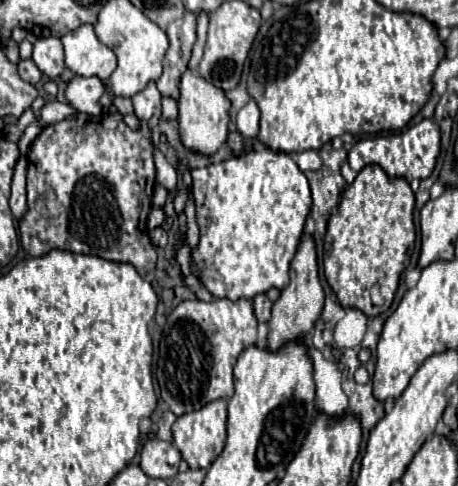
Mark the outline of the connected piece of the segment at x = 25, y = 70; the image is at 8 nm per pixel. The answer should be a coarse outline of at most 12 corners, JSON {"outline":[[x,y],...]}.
{"outline":[[19,60],[19,76],[35,86],[41,80],[39,70],[31,60]]}

